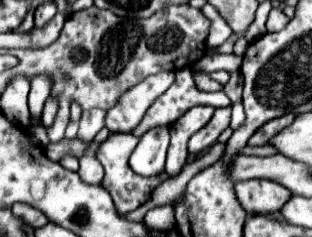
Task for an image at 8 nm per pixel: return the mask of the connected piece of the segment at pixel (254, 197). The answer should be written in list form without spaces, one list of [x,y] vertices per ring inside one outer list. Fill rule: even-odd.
[[[246,180],[234,184],[234,194],[240,206],[248,214],[268,214],[278,212],[288,200],[288,188],[272,182],[272,180]]]

